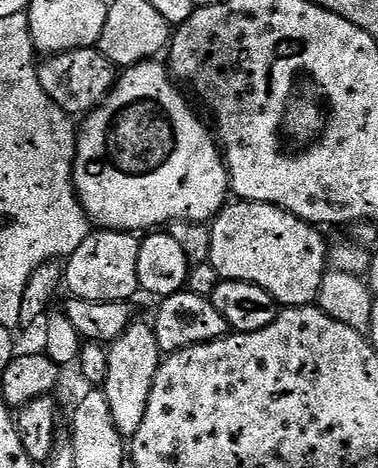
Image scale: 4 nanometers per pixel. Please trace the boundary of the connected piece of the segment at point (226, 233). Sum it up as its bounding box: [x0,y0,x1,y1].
[208,200,330,308]

